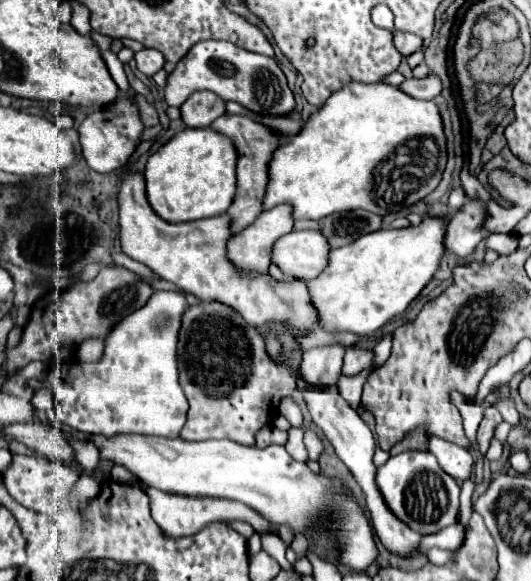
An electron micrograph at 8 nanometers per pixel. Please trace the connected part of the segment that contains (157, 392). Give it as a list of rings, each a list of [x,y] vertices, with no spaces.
[[[154,292],[140,310],[132,312],[108,334],[100,362],[52,366],[50,378],[58,378],[60,384],[52,388],[54,418],[50,422],[62,422],[84,434],[100,436],[180,436],[188,412],[176,366],[176,342],[184,310],[186,298],[182,292]]]

